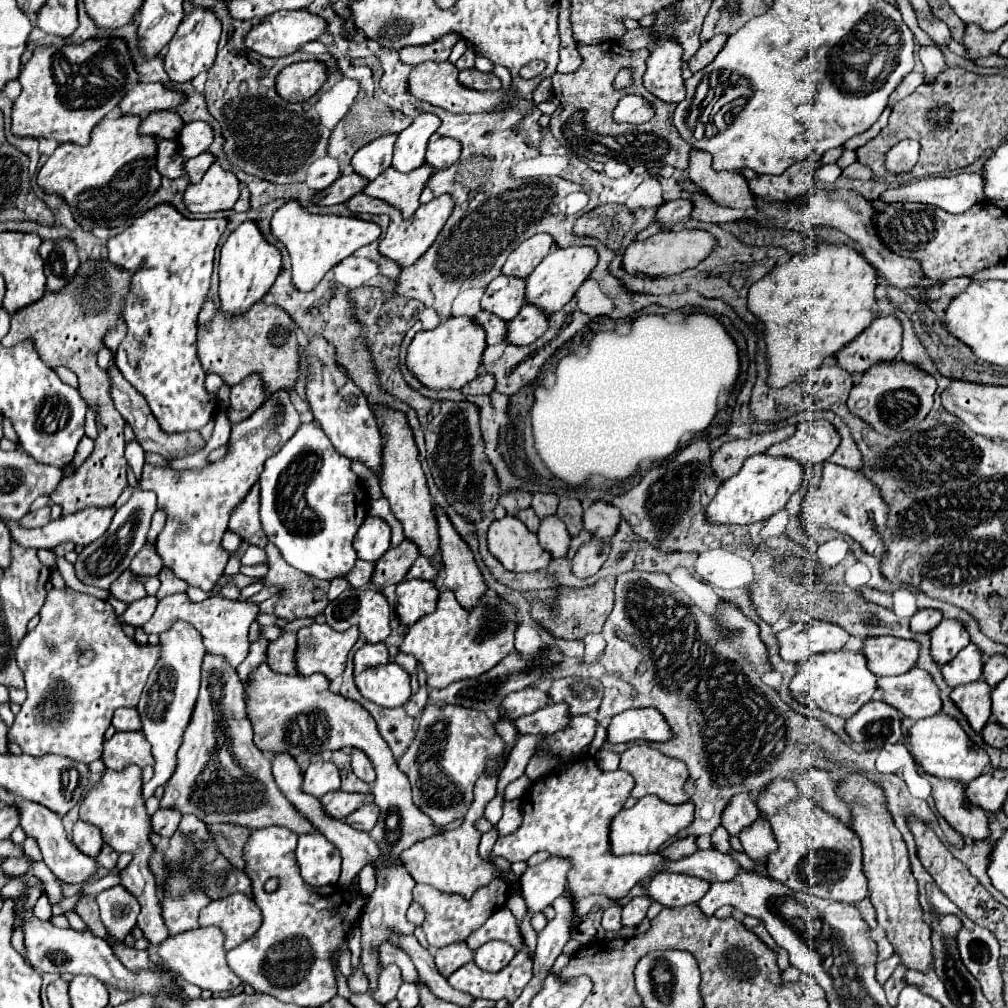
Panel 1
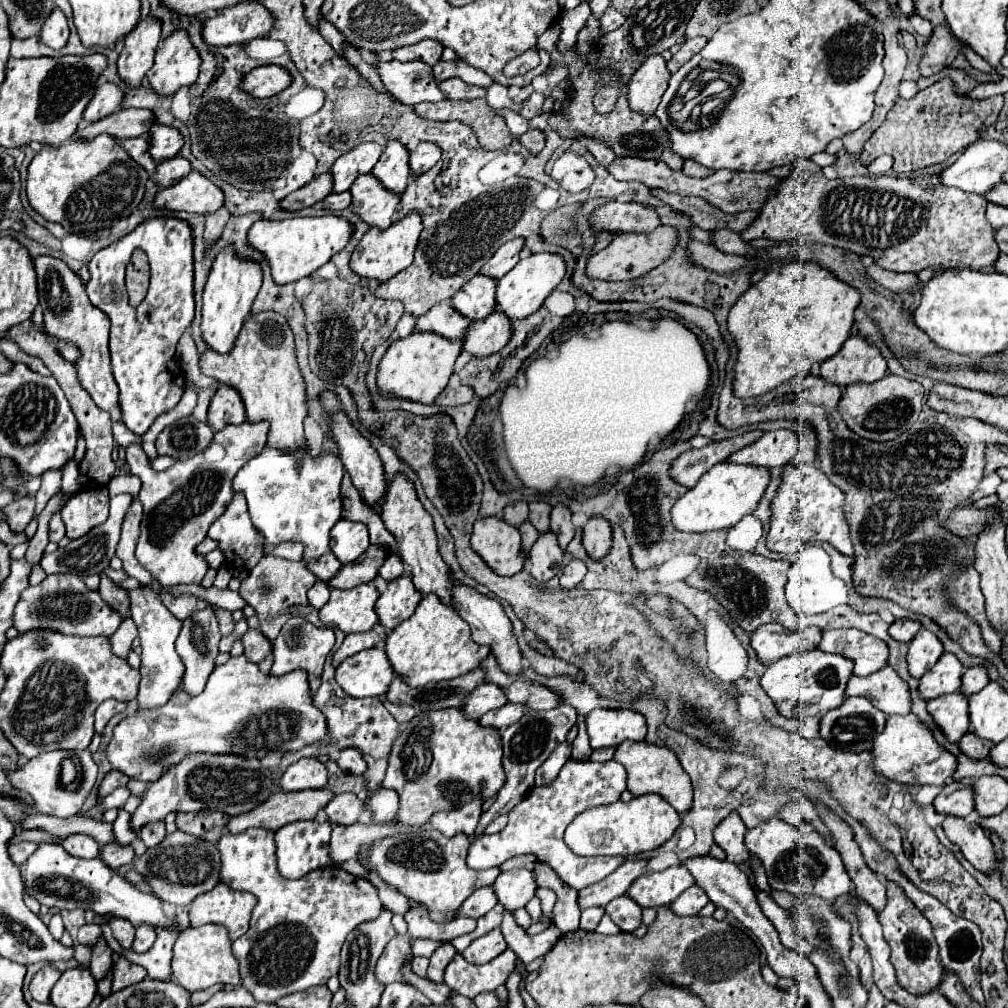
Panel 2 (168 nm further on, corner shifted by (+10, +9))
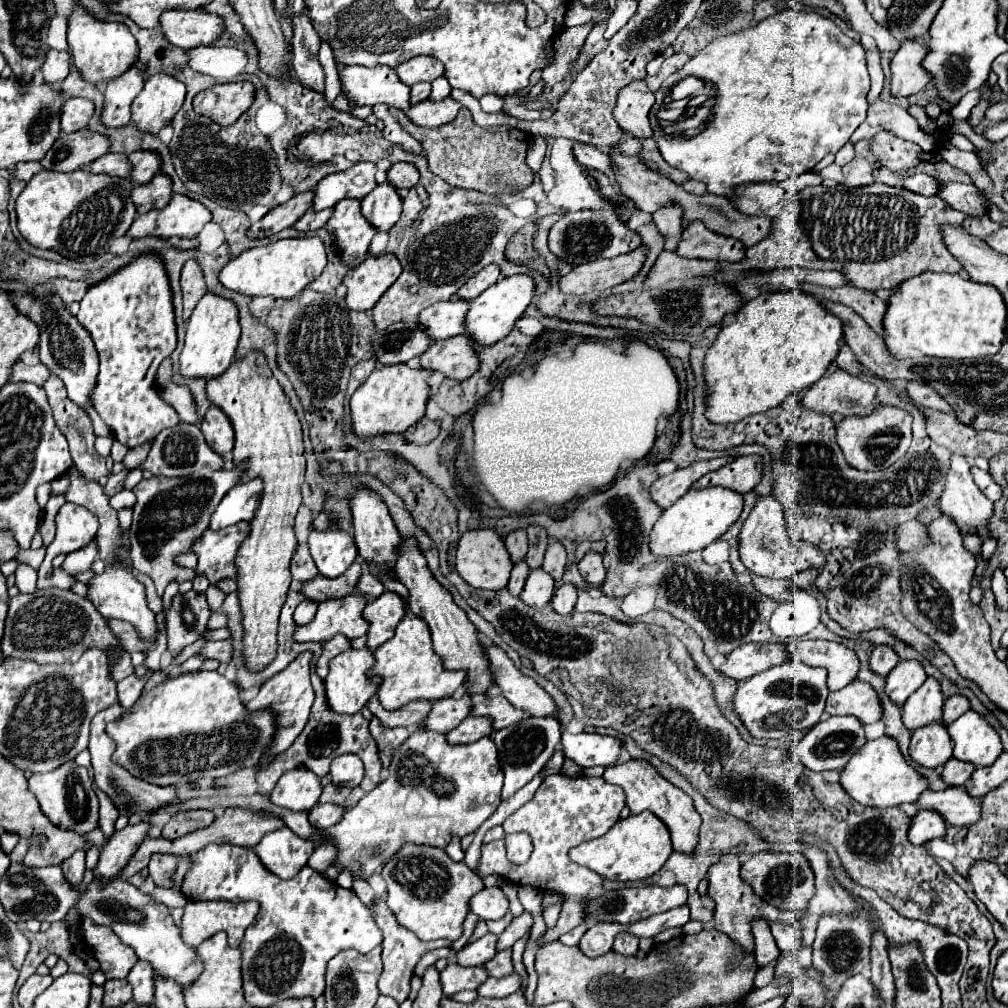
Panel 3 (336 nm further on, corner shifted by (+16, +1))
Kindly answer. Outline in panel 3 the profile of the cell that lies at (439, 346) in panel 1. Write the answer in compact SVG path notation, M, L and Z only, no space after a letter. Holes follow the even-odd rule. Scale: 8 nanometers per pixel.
M408 363L374 369L350 399L354 431L364 437L372 437L378 433L404 433L426 413L426 403L430 397L428 377L432 373L434 371L430 369L410 367Z

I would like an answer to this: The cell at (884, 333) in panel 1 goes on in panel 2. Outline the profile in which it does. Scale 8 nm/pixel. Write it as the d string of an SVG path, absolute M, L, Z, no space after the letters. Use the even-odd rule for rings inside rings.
M852 335L834 357L820 365L820 377L840 387L848 387L850 383L874 383L884 375L884 357L860 335Z

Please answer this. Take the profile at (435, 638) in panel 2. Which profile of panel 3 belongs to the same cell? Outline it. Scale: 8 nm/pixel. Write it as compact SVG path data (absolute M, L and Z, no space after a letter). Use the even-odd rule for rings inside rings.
M412 613L402 617L396 627L396 635L390 641L374 649L374 657L376 665L372 667L372 673L382 675L378 699L386 709L398 709L414 699L438 701L450 697L454 689L466 679L466 671L450 671L444 667L442 657L432 647L428 625Z

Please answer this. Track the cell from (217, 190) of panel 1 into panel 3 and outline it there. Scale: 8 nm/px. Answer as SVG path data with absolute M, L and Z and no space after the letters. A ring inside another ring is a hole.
M174 193L170 203L164 209L152 209L144 215L138 215L128 229L130 237L146 237L146 235L160 235L160 237L196 237L202 227L212 219L208 207L200 201L190 199L182 193Z

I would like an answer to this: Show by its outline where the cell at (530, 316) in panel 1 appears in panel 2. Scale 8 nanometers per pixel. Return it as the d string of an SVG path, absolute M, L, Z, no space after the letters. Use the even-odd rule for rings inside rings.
M502 311L488 315L486 319L470 323L462 339L462 351L474 357L486 357L498 353L512 335L512 323Z

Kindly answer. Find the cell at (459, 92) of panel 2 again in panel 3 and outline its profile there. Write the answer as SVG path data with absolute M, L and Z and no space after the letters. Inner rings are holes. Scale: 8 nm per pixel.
M450 95L442 101L430 101L424 99L418 105L412 105L412 111L408 111L408 117L416 123L416 125L424 125L424 127L440 127L452 119L456 119L458 111L460 111L460 103L456 99L452 99Z

